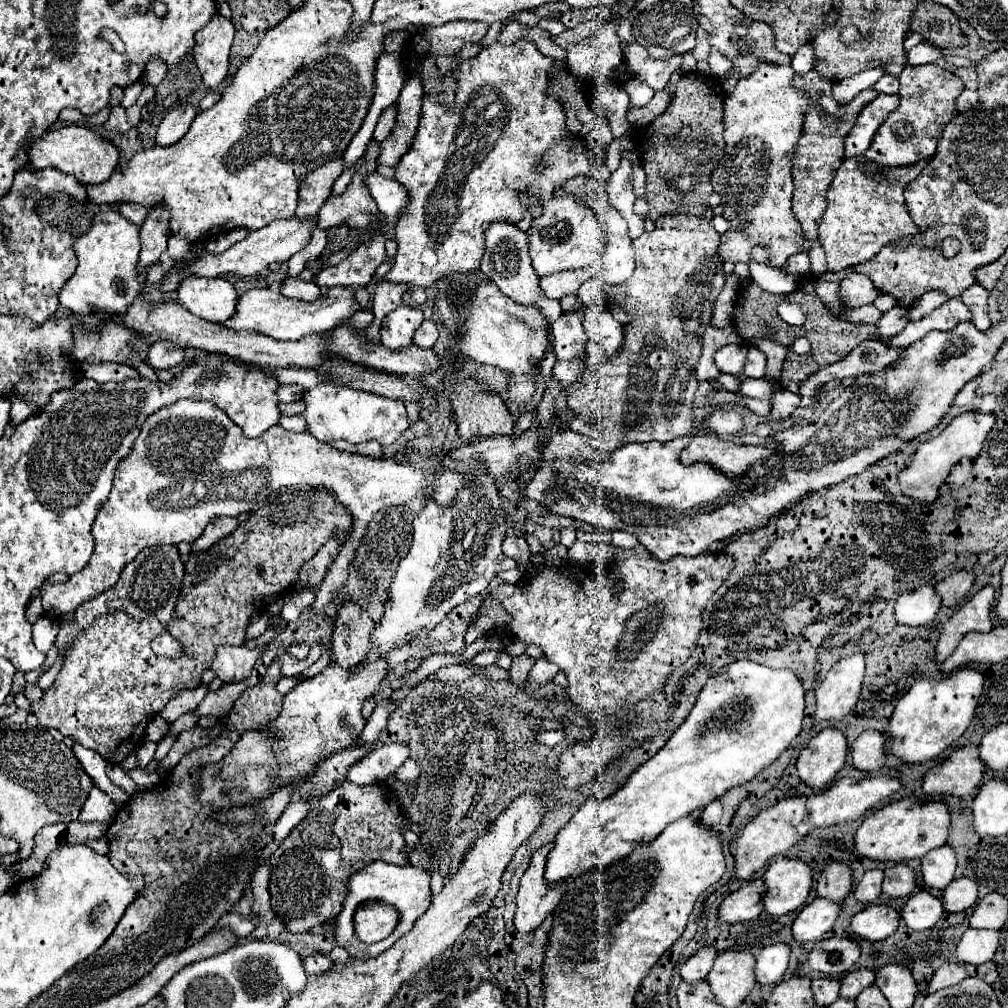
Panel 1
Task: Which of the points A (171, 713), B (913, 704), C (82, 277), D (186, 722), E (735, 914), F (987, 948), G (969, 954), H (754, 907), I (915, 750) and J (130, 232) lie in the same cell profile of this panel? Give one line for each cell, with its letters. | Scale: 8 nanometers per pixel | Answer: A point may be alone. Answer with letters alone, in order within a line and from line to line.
A
B I
C J
D
E H
F G

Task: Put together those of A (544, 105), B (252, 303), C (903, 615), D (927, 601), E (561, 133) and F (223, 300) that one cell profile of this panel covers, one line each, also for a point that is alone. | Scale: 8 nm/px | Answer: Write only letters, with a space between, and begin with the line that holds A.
A E
B
C D
F

